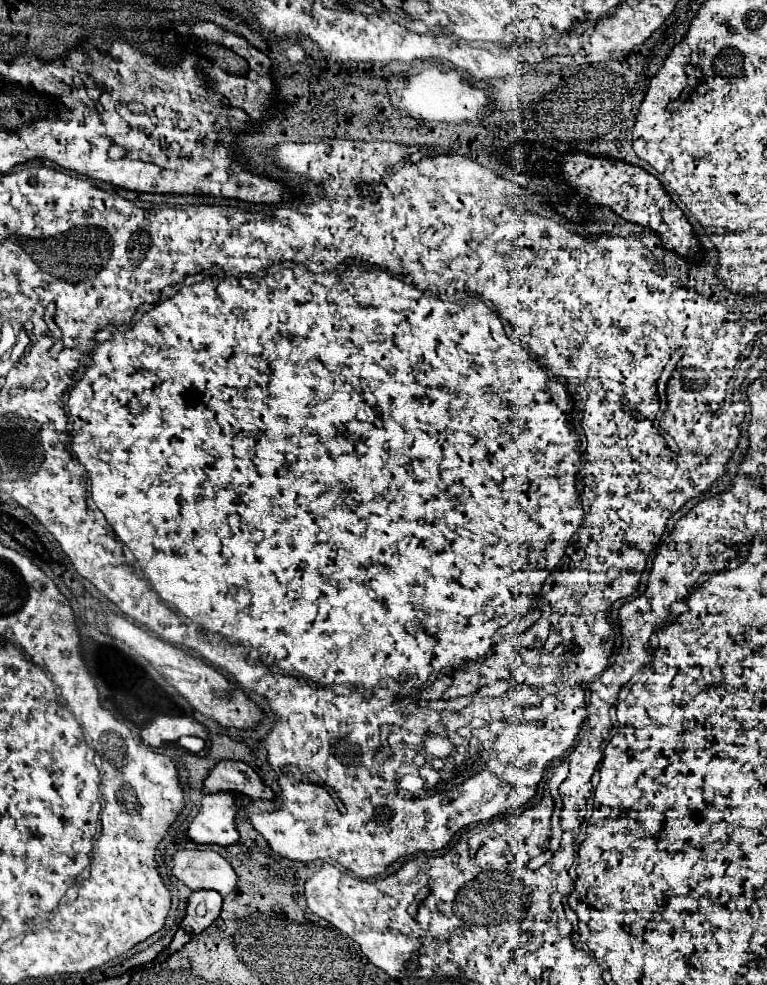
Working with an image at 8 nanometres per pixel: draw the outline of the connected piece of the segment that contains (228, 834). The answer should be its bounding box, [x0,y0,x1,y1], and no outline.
[188,793,240,847]

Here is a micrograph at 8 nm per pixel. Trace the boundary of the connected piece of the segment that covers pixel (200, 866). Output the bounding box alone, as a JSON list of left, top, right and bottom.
[174,851,238,897]

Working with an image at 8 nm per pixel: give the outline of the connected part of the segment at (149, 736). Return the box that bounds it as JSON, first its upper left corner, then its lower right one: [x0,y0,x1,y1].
[142,717,208,747]

